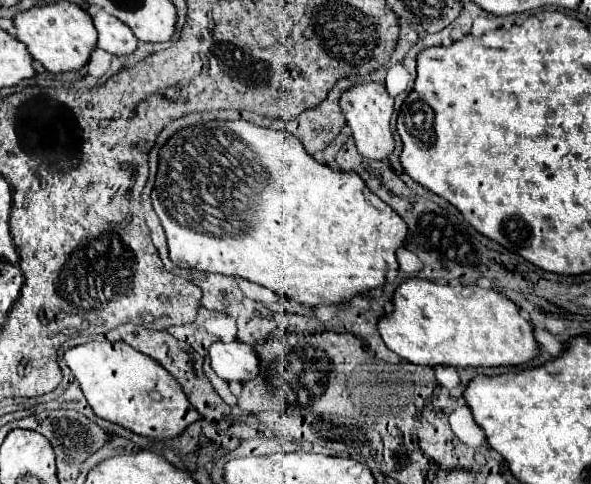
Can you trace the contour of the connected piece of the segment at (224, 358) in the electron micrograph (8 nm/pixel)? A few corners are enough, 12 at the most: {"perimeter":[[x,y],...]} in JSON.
{"perimeter":[[232,341],[210,345],[210,361],[224,381],[258,375],[252,345]]}

